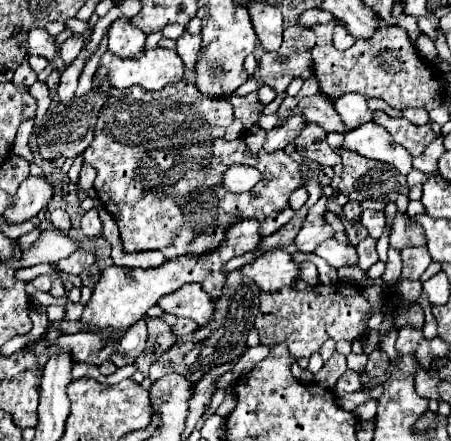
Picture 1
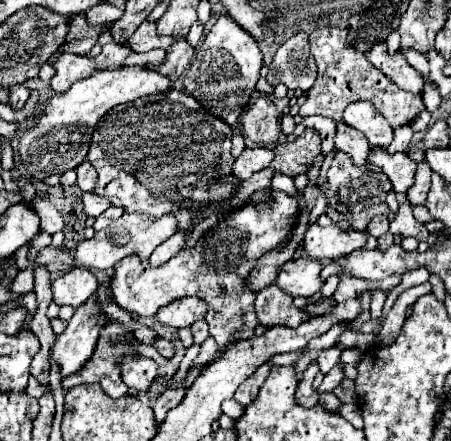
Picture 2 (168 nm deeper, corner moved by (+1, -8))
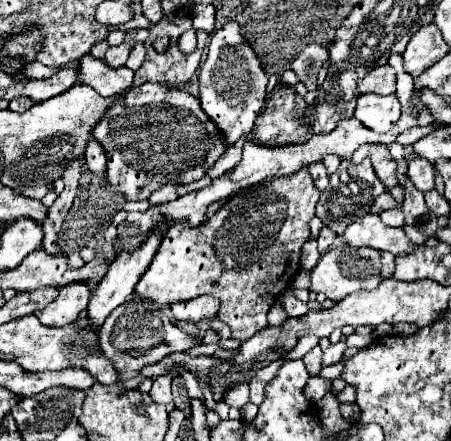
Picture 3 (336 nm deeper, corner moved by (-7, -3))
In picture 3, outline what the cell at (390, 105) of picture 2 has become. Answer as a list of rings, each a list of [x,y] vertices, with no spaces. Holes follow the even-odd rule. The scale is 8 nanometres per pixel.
[[[390,65],[376,67],[368,71],[368,75],[358,83],[360,95],[364,93],[376,93],[376,95],[390,95],[396,91],[396,71]]]

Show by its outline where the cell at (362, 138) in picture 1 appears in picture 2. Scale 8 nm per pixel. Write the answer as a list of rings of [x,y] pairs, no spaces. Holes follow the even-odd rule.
[[[372,148],[366,160],[366,168],[380,168],[390,182],[394,184],[396,192],[406,192],[414,184],[414,172],[416,172],[416,162],[410,160],[404,152],[388,154],[386,148]]]

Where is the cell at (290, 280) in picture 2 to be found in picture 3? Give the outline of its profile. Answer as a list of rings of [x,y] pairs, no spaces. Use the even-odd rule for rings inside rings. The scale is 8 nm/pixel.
[[[332,247],[328,253],[324,253],[318,261],[318,265],[312,269],[310,279],[312,279],[312,291],[316,293],[326,293],[328,299],[340,303],[346,295],[360,291],[360,289],[376,289],[380,285],[380,275],[382,263],[380,263],[380,251],[370,249],[370,247]]]

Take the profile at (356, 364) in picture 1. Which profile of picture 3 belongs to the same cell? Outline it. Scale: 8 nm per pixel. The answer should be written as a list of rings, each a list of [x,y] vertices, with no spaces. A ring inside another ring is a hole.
[[[340,361],[340,363],[336,363],[336,365],[322,367],[322,369],[318,371],[318,377],[322,377],[322,379],[336,379],[336,377],[340,377],[342,369],[344,369],[344,363]]]

